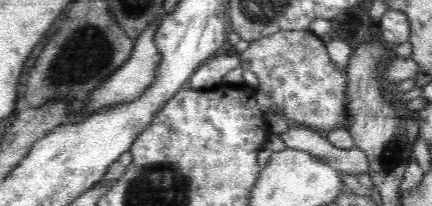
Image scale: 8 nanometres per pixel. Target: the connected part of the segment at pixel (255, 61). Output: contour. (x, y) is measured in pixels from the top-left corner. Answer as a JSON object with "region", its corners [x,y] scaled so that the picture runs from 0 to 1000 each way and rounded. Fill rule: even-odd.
{"region":[[[653,141],[627,175],[609,175],[586,194],[576,228],[553,262],[556,330],[583,350],[600,393],[597,437],[623,461],[639,519],[655,558],[681,583],[685,607],[699,602],[725,631],[769,631],[766,621],[806,631],[799,612],[796,563],[799,447],[808,417],[808,383],[796,340],[787,340],[769,306],[757,257],[752,209],[718,146]]]}

